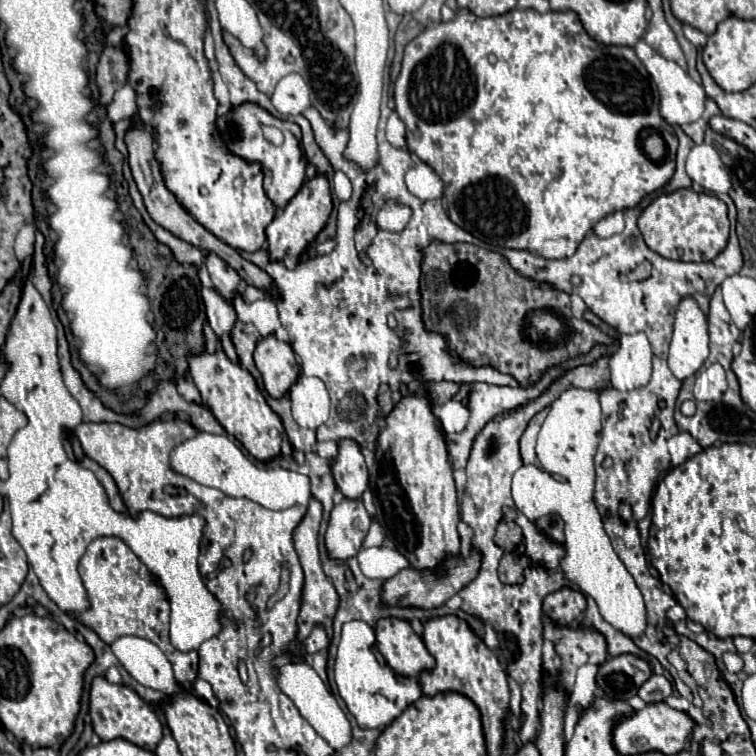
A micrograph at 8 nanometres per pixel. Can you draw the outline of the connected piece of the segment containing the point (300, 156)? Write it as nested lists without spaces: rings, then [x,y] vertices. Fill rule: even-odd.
[[[236,106],[228,116],[218,116],[218,130],[224,134],[224,142],[230,152],[250,160],[250,162],[260,162],[262,172],[264,172],[264,190],[272,204],[276,208],[286,208],[286,204],[298,194],[298,190],[304,184],[304,172],[306,172],[306,156],[302,152],[300,140],[294,134],[296,124],[274,118],[272,114],[266,114],[266,110],[258,110],[258,106]],[[262,126],[276,126],[284,134],[284,142],[280,146],[270,144],[264,134]]]

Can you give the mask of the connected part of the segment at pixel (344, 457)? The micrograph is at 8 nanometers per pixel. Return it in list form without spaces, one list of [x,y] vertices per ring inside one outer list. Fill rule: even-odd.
[[[338,442],[338,458],[332,462],[332,474],[344,498],[362,498],[362,494],[368,490],[368,474],[364,456],[356,442]]]

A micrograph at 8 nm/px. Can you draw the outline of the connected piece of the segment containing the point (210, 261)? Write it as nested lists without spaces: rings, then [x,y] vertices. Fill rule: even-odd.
[[[208,254],[206,256],[206,268],[210,272],[212,284],[216,288],[216,292],[226,298],[226,300],[234,300],[236,294],[240,294],[240,282],[242,278],[238,276],[238,272],[230,266],[226,266],[226,262],[222,258],[218,258],[216,254]]]

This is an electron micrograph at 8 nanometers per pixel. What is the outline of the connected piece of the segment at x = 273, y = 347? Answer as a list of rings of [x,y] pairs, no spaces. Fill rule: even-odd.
[[[268,336],[258,342],[254,360],[264,378],[264,388],[272,398],[286,396],[300,376],[300,364],[296,362],[294,352],[276,336]]]

